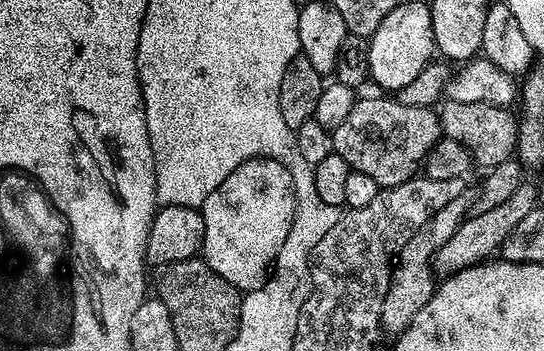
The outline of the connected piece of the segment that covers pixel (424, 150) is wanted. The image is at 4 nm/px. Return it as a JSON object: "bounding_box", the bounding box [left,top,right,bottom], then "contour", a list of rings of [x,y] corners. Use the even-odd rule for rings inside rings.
{"bounding_box":[331,95,442,189],"contour":[[[380,95],[384,97],[364,97],[361,96],[354,103],[354,107],[350,107],[350,115],[346,115],[346,119],[337,127],[337,129],[331,130],[332,134],[332,152],[337,153],[346,161],[350,169],[357,169],[362,171],[362,175],[370,175],[370,179],[374,179],[374,183],[378,183],[381,187],[389,189],[395,185],[401,185],[407,181],[412,180],[413,177],[417,176],[418,170],[423,166],[426,155],[434,147],[434,143],[440,140],[442,136],[442,130],[440,128],[440,119],[435,108],[428,108],[426,106],[407,106],[400,103],[396,99],[393,99],[388,95]]]}

